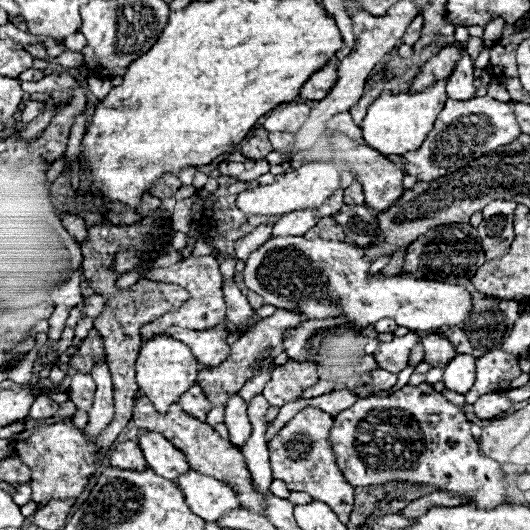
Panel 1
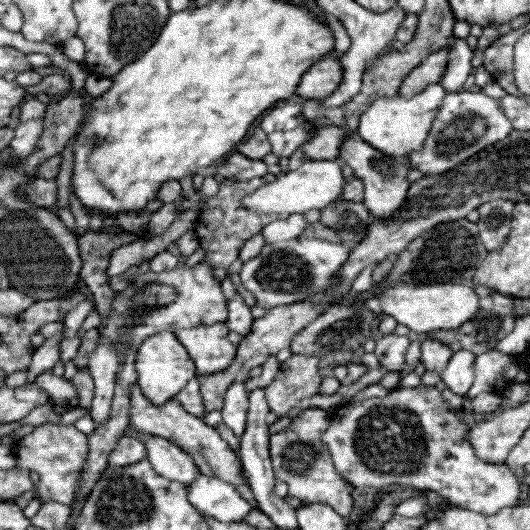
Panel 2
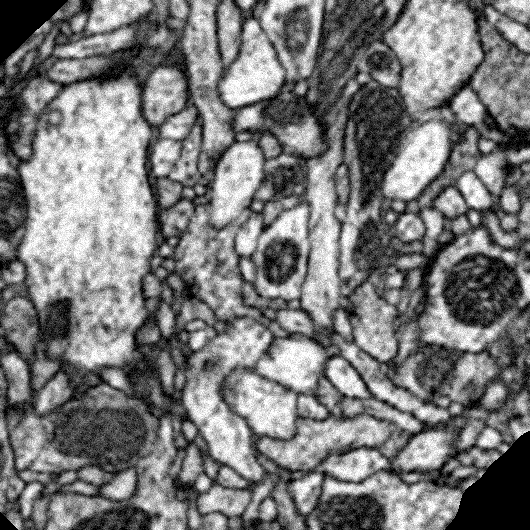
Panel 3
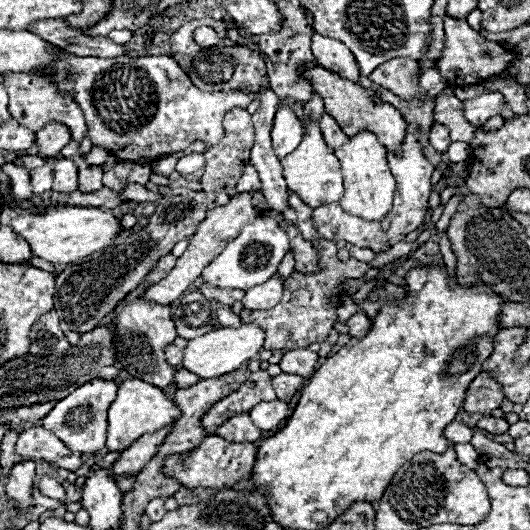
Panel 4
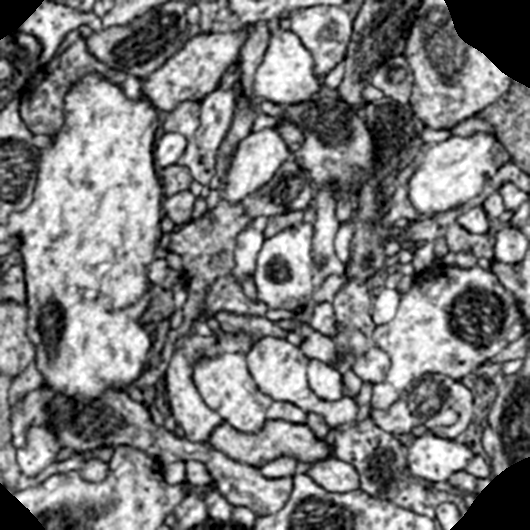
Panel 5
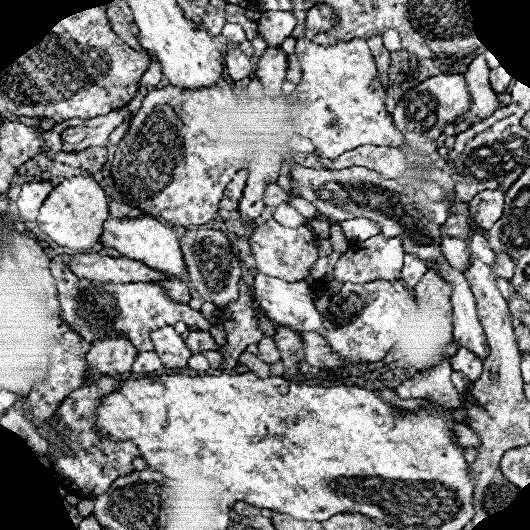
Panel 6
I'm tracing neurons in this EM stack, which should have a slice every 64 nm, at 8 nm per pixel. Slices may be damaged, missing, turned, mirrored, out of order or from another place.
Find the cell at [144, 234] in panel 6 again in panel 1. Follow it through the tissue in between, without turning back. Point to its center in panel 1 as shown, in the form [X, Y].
[308, 188]

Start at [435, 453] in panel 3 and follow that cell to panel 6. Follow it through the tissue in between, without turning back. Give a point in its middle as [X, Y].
[485, 101]

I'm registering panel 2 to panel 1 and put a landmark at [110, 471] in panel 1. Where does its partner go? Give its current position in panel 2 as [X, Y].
[112, 473]

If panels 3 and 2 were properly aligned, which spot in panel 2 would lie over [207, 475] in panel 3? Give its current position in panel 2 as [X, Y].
[70, 361]

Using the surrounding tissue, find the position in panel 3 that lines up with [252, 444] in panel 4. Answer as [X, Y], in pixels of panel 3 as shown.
[152, 126]

